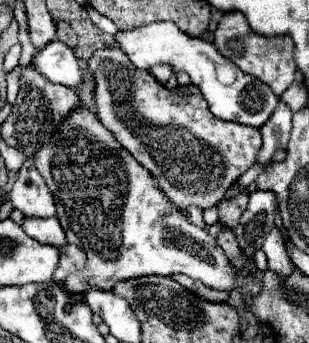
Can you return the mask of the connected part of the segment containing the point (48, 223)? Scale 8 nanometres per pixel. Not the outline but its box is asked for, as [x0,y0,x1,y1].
[22,218,66,246]

